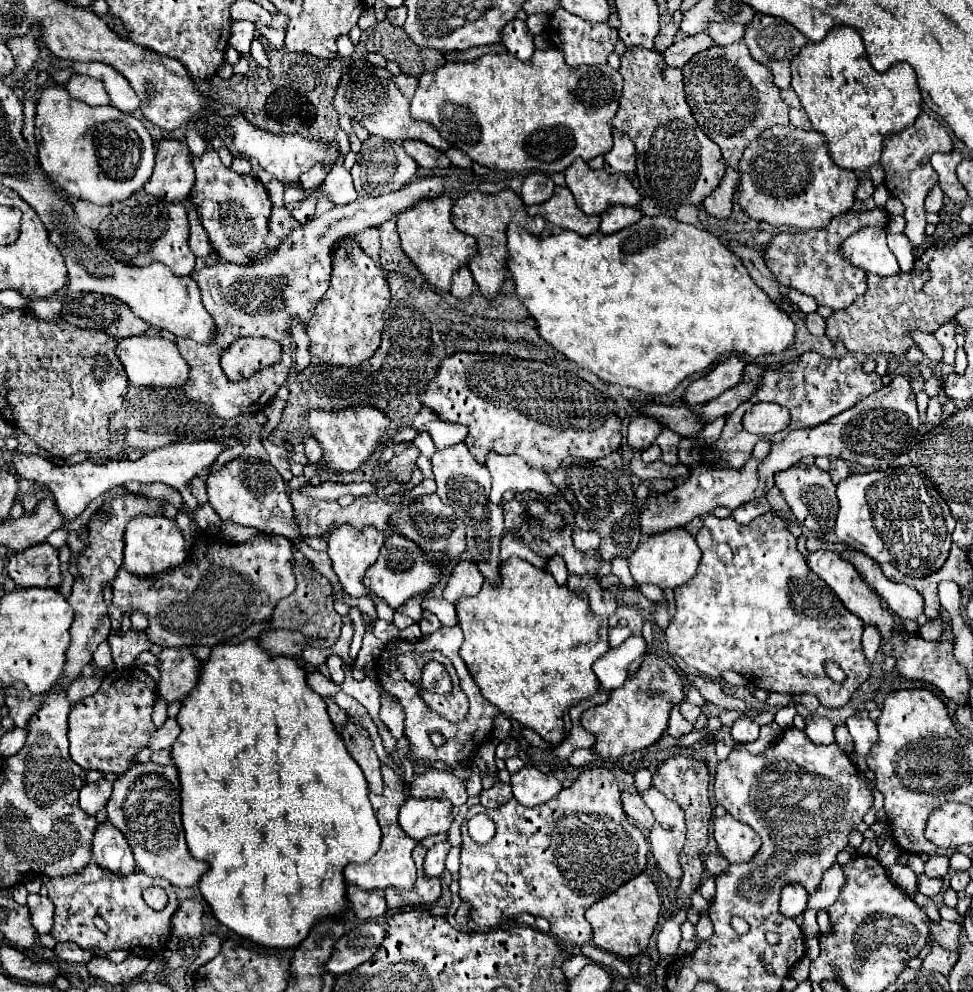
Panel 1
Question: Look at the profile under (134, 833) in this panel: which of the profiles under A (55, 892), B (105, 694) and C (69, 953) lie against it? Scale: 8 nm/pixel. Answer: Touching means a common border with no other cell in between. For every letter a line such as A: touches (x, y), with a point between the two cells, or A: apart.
A: touches (158, 877)
B: touches (126, 770)
C: apart

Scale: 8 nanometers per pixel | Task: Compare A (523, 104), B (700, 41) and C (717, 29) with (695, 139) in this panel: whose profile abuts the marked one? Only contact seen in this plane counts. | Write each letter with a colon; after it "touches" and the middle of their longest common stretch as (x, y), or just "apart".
A: touches (619, 99)
B: touches (667, 63)
C: apart

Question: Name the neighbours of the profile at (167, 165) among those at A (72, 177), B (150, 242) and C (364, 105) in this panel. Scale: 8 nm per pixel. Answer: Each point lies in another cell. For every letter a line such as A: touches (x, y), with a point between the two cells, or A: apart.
A: touches (153, 167)
B: touches (162, 198)
C: apart

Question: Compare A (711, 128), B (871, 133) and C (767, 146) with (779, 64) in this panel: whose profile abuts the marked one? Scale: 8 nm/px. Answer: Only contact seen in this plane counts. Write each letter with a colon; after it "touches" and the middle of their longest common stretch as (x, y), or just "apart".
A: touches (761, 64)
B: touches (791, 61)
C: apart

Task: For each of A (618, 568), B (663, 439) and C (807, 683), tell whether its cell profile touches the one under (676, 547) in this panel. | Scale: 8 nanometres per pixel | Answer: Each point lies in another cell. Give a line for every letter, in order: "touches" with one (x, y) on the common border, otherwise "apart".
A: touches (630, 572)
B: apart
C: touches (697, 567)

